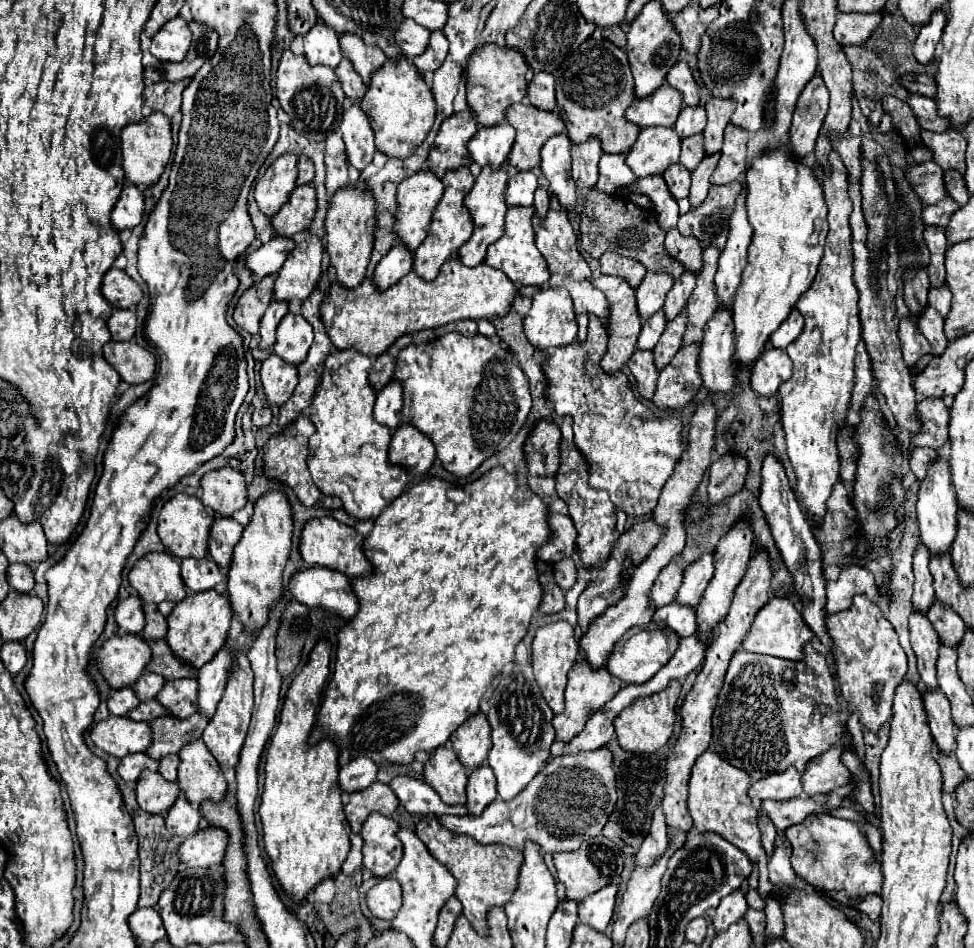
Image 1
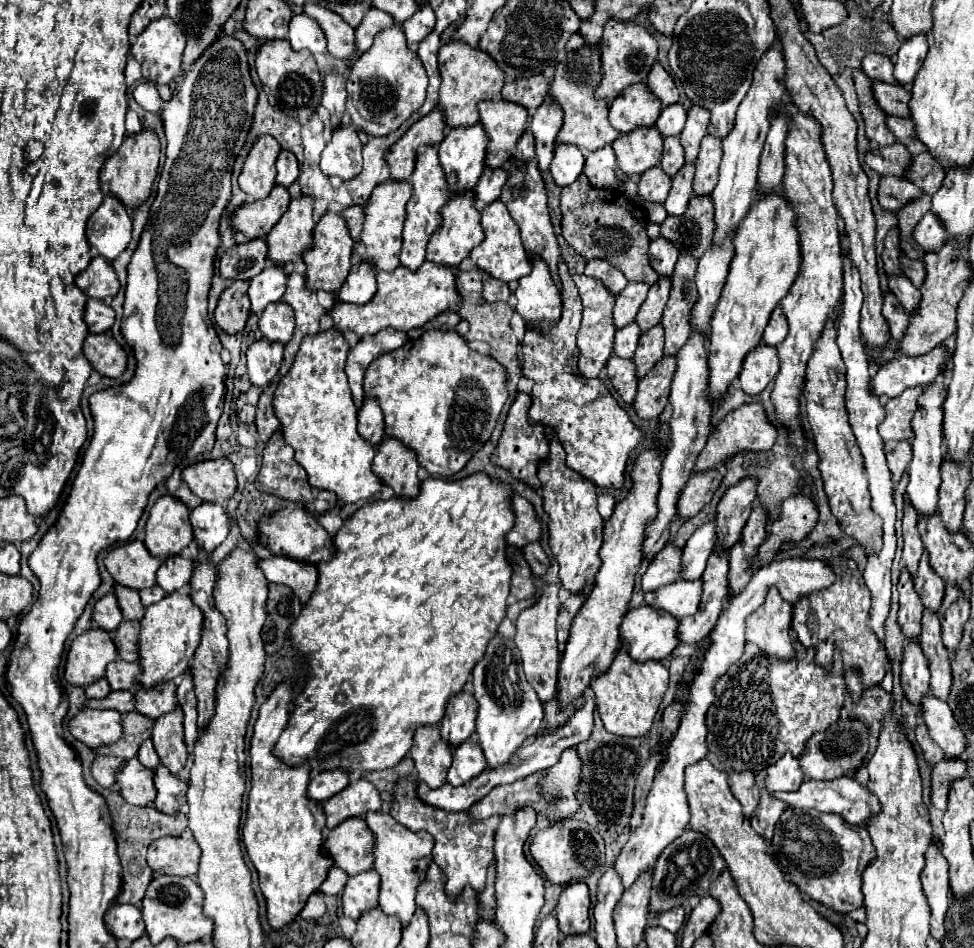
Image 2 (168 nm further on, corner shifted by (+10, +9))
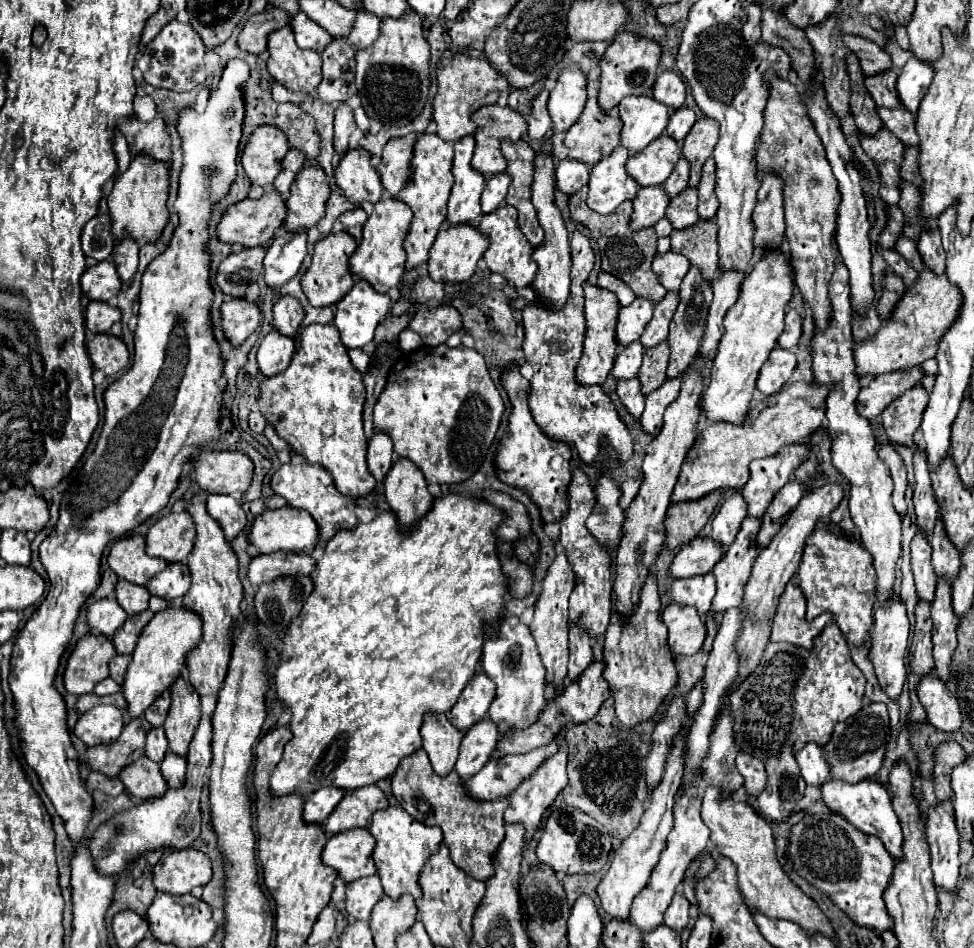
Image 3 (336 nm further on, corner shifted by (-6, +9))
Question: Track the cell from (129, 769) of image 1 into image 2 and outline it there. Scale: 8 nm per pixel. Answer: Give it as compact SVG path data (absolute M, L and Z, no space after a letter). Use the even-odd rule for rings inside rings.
M96 756L94 764L92 764L92 774L102 786L112 788L116 784L116 772L124 762L126 760L120 760L114 756Z

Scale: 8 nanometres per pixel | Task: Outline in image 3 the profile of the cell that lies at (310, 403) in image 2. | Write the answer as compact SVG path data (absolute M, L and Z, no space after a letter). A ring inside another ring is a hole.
M308 324L300 332L300 346L296 348L290 366L272 376L266 378L260 386L258 394L258 410L266 418L268 424L274 424L276 434L290 444L296 454L304 456L310 464L318 462L322 464L336 482L336 488L346 496L366 496L374 490L376 480L368 472L366 466L366 448L368 442L364 438L362 430L362 406L366 400L362 374L352 366L348 358L348 350L340 342L338 330L334 324Z

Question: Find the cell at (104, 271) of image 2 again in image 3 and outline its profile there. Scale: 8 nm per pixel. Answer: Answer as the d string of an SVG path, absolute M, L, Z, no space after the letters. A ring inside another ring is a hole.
M104 260L104 262L98 262L96 266L90 266L84 270L84 274L80 278L80 286L82 286L82 292L90 300L106 302L106 300L118 296L122 282L118 278L114 264Z

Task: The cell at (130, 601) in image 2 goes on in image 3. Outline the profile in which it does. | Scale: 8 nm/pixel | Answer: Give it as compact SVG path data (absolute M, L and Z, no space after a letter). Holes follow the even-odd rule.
M118 580L116 582L116 602L132 616L132 614L140 614L142 610L148 608L148 600L150 594L144 586L132 584L128 580Z

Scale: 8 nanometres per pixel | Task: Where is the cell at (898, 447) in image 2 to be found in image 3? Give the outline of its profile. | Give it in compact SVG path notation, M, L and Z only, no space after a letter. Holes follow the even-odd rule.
M884 444L878 450L882 462L888 466L890 476L894 480L894 492L892 492L892 500L894 500L894 508L900 516L906 514L906 500L904 500L904 492L906 492L906 466L902 462L902 458L898 456L898 452L894 450L892 444Z

